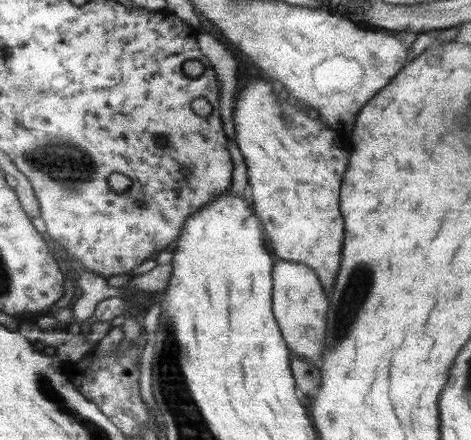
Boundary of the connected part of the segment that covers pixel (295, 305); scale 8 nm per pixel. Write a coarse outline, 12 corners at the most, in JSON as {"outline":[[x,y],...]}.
{"outline":[[279,259],[272,308],[284,341],[318,365],[328,294],[315,272]]}

